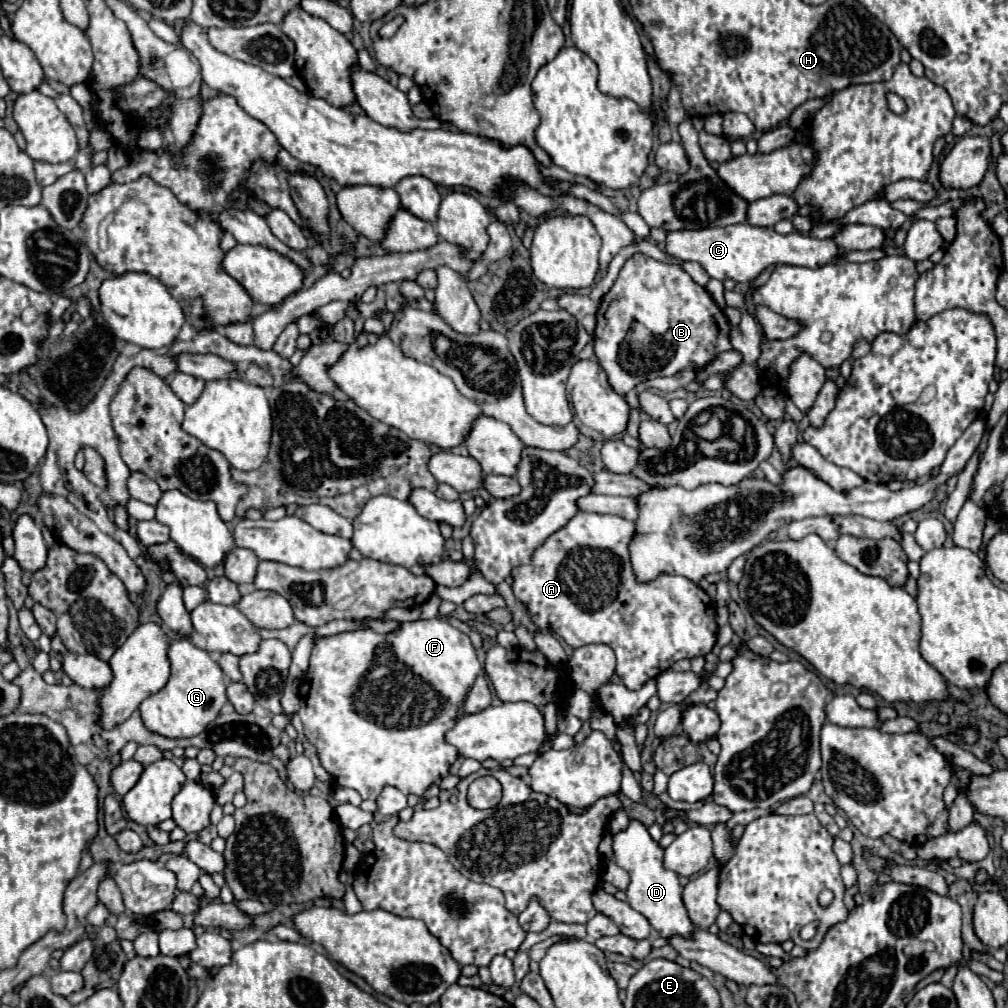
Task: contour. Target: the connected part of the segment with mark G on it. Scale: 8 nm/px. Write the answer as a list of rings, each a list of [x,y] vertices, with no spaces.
[[[190,639],[174,641],[170,645],[168,657],[172,663],[172,675],[164,689],[140,703],[142,721],[150,731],[170,739],[194,737],[202,733],[204,727],[218,717],[220,709],[228,701],[224,673],[220,665],[210,657],[210,653],[206,649],[196,647]]]

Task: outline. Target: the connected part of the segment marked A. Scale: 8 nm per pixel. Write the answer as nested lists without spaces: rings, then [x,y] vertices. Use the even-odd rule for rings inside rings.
[[[578,511],[566,527],[544,541],[528,565],[520,565],[512,571],[512,591],[524,603],[528,617],[540,631],[554,631],[574,649],[588,643],[610,645],[618,659],[616,675],[628,689],[640,689],[648,679],[658,677],[676,661],[710,653],[716,643],[718,623],[716,603],[686,577],[664,575],[648,585],[636,585],[632,567],[628,565],[628,537],[632,537],[632,525],[632,521],[618,515]]]

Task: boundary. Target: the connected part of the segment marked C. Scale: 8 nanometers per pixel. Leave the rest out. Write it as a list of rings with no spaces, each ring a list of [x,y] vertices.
[[[748,223],[728,225],[728,227],[708,227],[708,229],[680,229],[666,233],[666,253],[678,261],[696,261],[714,279],[734,279],[738,283],[748,283],[756,279],[766,267],[774,263],[820,267],[832,263],[842,249],[836,247],[832,239],[816,239],[792,231],[780,235],[772,227],[754,227]]]

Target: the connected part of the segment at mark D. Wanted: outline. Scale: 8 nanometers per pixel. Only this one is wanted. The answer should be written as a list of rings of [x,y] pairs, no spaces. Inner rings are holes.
[[[632,819],[624,831],[612,835],[612,849],[614,849],[614,863],[626,869],[630,875],[630,885],[626,889],[630,907],[640,911],[662,937],[670,937],[676,933],[688,937],[694,931],[694,925],[682,903],[682,887],[678,883],[678,875],[664,869],[662,863],[664,849],[650,837],[648,827]]]

